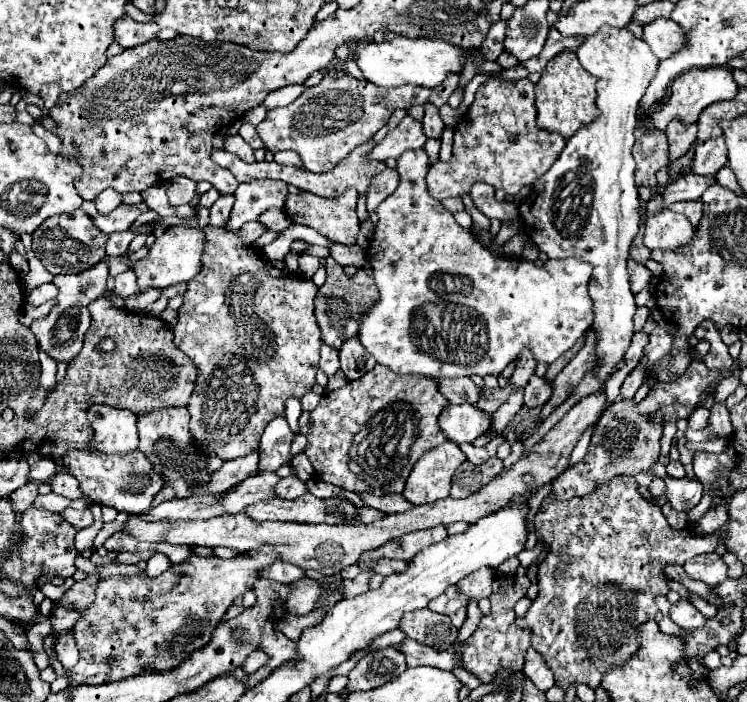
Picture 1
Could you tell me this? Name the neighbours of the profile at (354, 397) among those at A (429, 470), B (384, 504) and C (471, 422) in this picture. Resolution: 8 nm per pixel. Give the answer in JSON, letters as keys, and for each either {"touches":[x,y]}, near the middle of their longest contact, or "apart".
{"A":{"touches":[418,460]},"B":{"touches":[381,495]},"C":{"touches":[439,425]}}

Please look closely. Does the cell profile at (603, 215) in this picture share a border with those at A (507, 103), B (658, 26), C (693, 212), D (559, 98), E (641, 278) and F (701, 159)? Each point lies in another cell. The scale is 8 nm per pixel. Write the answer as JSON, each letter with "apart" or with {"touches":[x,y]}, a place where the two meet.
{"A":{"touches":[552,164]},"B":{"touches":[650,48]},"C":"apart","D":{"touches":[595,90]},"E":{"touches":[628,277]},"F":"apart"}

